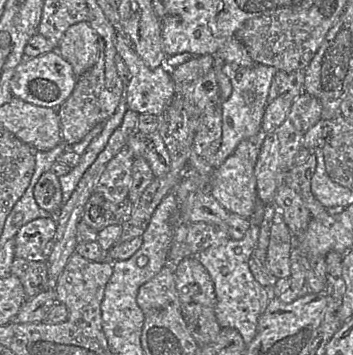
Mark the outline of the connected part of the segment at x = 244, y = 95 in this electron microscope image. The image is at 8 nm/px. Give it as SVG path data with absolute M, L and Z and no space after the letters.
M225 63L221 72L231 81L232 93L229 98L221 104L222 108L222 139L221 145L213 158L213 166L217 169L235 151L242 140L256 137L258 132L257 124L254 120L262 116L262 111L267 103L268 92L275 67L255 64L245 68L236 64Z

